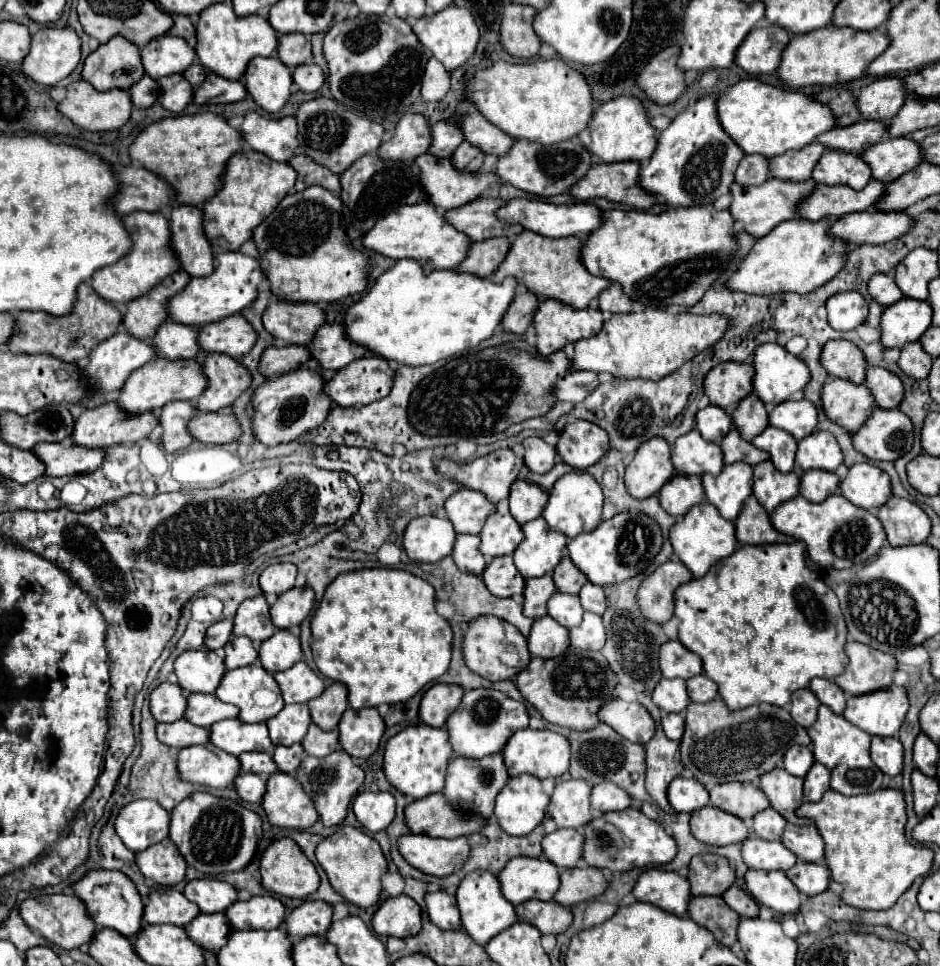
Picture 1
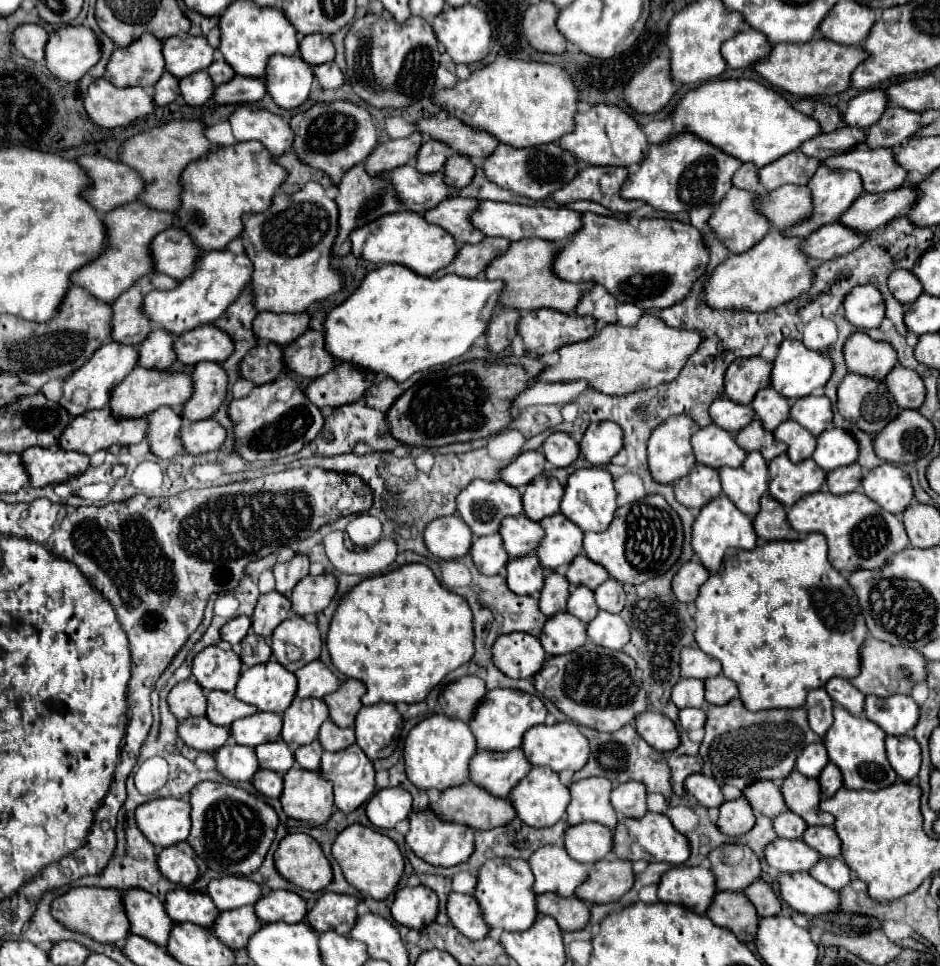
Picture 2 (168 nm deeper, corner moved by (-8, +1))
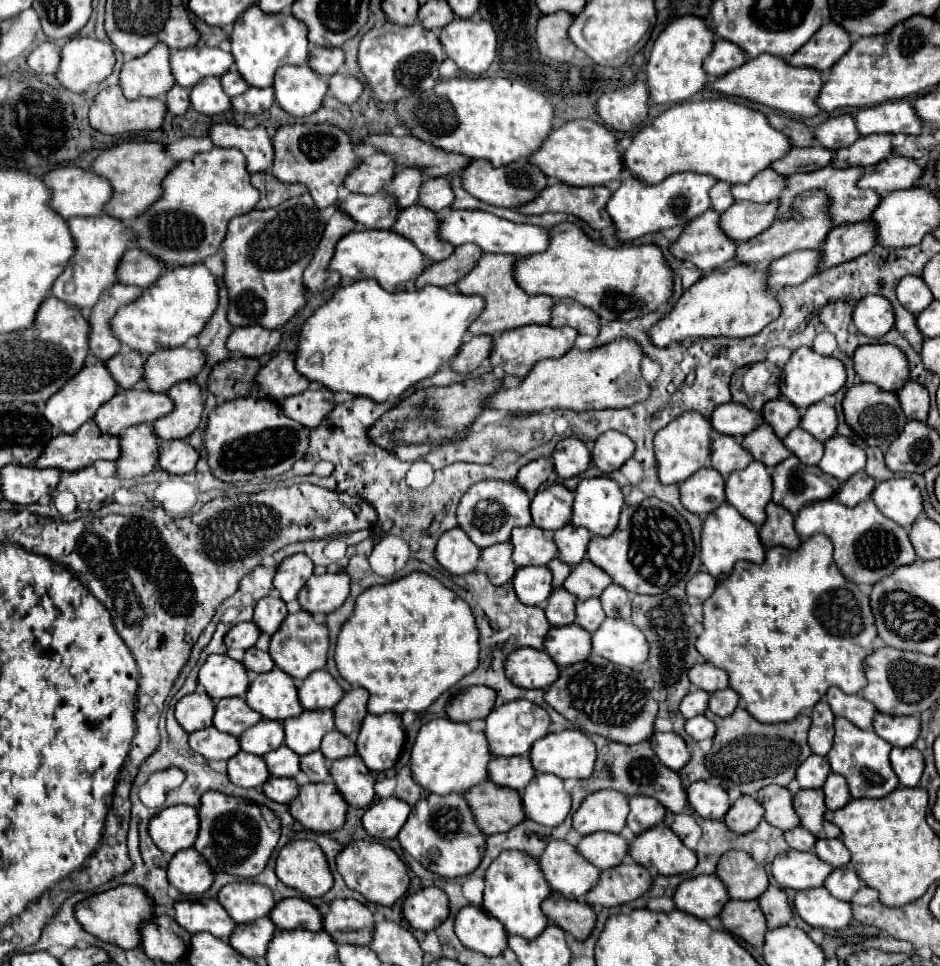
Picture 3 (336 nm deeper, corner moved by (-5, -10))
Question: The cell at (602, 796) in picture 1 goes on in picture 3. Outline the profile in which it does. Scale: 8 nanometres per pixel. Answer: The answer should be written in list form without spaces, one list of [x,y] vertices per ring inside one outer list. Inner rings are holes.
[[[631,797],[629,799],[631,805],[631,813],[627,817],[627,827],[639,835],[655,825],[659,825],[665,819],[665,807],[661,807],[661,803],[657,803],[657,799],[653,797]]]

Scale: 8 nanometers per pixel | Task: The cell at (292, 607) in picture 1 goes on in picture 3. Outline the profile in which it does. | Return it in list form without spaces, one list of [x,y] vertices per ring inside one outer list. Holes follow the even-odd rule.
[[[325,573],[313,575],[299,593],[301,609],[309,613],[331,613],[343,605],[349,597],[349,575],[339,573]]]

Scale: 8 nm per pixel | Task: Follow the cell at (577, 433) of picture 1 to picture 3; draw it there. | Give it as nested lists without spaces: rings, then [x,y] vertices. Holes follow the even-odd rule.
[[[607,431],[603,433],[593,447],[593,465],[601,469],[603,473],[611,473],[619,469],[635,451],[635,443],[619,433],[619,431]]]

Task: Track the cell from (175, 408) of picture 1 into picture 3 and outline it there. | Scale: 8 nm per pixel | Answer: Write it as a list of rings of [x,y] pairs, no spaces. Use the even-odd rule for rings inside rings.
[[[137,425],[123,431],[119,439],[121,455],[115,461],[117,471],[115,477],[119,479],[133,479],[151,473],[157,467],[157,449],[159,439],[153,435],[149,425]]]

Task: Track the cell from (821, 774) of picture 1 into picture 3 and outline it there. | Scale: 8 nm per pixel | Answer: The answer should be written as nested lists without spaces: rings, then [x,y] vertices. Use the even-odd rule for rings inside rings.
[[[831,773],[829,779],[825,781],[823,785],[823,791],[825,791],[825,803],[827,803],[827,809],[831,811],[837,811],[841,809],[843,805],[849,803],[851,795],[849,795],[849,787],[845,783],[845,777],[837,775],[837,773]]]

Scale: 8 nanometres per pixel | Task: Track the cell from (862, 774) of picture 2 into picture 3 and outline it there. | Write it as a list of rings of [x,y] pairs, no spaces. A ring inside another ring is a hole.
[[[843,717],[835,719],[835,743],[827,759],[831,769],[847,779],[853,799],[885,797],[899,785],[899,779],[895,777],[889,763],[889,751],[891,745],[885,739],[881,739],[875,731],[863,731]]]

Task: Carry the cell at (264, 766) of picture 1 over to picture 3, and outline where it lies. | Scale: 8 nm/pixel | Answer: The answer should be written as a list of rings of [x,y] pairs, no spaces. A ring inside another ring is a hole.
[[[281,745],[277,751],[271,751],[269,755],[263,755],[267,761],[269,773],[273,777],[295,777],[299,773],[299,757],[289,751],[289,747]]]

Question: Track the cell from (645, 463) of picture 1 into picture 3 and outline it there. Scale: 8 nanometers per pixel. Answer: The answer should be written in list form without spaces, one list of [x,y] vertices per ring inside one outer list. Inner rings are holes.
[[[685,411],[677,419],[673,419],[667,427],[663,427],[655,435],[655,457],[657,457],[657,469],[659,479],[665,485],[671,483],[683,483],[699,469],[711,465],[709,463],[709,451],[711,451],[711,433],[713,427],[699,411]]]

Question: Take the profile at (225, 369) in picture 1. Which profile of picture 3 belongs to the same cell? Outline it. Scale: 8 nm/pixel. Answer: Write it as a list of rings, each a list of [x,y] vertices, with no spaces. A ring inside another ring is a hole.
[[[183,381],[167,391],[173,401],[173,411],[153,423],[153,433],[159,439],[187,439],[201,421],[203,399],[195,383]]]

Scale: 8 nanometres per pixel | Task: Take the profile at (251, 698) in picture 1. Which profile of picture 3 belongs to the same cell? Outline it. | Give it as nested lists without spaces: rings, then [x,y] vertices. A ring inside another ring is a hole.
[[[279,667],[269,673],[259,673],[247,691],[247,705],[259,711],[265,719],[284,721],[301,715],[303,707],[297,699],[297,685],[291,675]]]

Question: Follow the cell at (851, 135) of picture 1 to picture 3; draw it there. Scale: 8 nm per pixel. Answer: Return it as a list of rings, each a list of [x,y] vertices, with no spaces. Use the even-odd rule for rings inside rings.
[[[805,147],[805,149],[791,149],[789,155],[777,159],[771,163],[773,171],[779,171],[779,175],[787,177],[793,173],[809,173],[821,167],[827,167],[833,159],[835,151],[825,147]]]

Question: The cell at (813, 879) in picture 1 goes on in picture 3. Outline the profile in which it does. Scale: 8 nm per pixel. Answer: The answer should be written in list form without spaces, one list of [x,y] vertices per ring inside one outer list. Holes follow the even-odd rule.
[[[847,865],[847,867],[841,867],[841,869],[835,869],[827,881],[825,881],[825,887],[827,891],[841,899],[841,901],[851,901],[851,897],[863,887],[863,881],[859,879],[857,871],[853,865]]]

